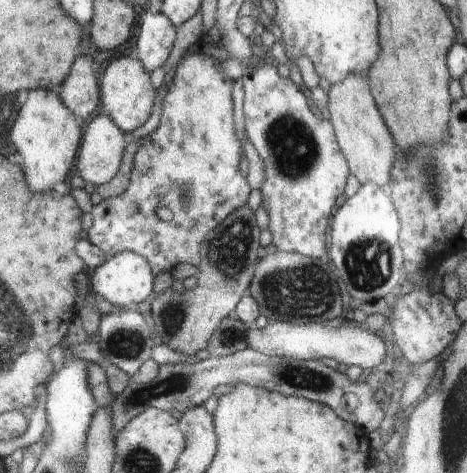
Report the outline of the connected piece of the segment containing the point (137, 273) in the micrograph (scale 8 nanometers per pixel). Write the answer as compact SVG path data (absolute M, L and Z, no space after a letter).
M120 251L113 257L107 258L99 267L89 274L91 288L95 295L114 304L114 306L132 306L144 302L153 292L155 275L149 262L132 251Z

